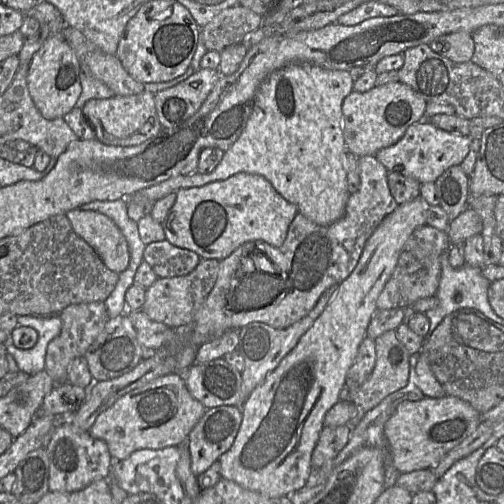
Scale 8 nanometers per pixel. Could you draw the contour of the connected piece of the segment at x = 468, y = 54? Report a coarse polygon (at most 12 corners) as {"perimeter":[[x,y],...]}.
{"perimeter":[[472,34],[441,35],[429,46],[459,63],[471,61]]}

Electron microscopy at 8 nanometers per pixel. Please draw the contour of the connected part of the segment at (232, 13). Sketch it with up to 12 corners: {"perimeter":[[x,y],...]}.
{"perimeter":[[240,5],[200,28],[199,40],[221,52],[258,29],[263,17]]}

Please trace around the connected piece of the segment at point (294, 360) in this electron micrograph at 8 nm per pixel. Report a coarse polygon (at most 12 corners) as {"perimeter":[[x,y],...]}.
{"perimeter":[[420,195],[366,242],[321,315],[243,402],[222,478],[305,487],[326,413],[405,242],[447,233]]}

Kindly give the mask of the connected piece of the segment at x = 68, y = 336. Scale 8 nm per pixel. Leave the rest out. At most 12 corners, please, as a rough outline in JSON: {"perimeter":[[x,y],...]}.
{"perimeter":[[105,302],[71,304],[46,351],[55,385],[84,356],[109,317]]}

